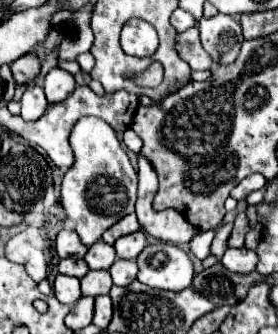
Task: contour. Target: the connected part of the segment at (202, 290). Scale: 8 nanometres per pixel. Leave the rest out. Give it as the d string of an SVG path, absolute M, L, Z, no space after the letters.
M220 259L214 267L204 269L202 273L194 275L192 289L198 291L200 295L206 295L216 307L220 307L220 301L228 305L236 305L242 301L248 293L248 289L260 281L260 275L252 271L250 275L238 275L230 273L220 265Z

